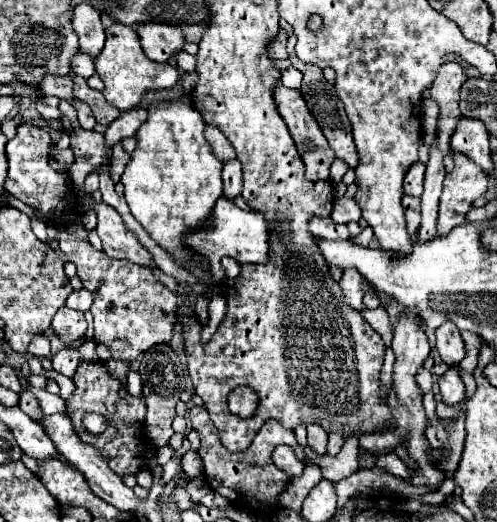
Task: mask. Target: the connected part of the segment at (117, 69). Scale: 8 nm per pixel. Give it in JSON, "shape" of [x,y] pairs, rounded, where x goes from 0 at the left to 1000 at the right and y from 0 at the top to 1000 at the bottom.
{"shape":[[[225,46],[213,57],[209,96],[201,100],[201,107],[189,111],[189,123],[193,123],[193,142],[209,157],[205,180],[213,195],[237,211],[274,207],[302,176],[350,169],[350,161],[362,153],[362,138],[350,126],[342,126],[338,119],[322,123],[302,115],[282,88],[278,61],[266,50],[245,50],[245,46]]]}

